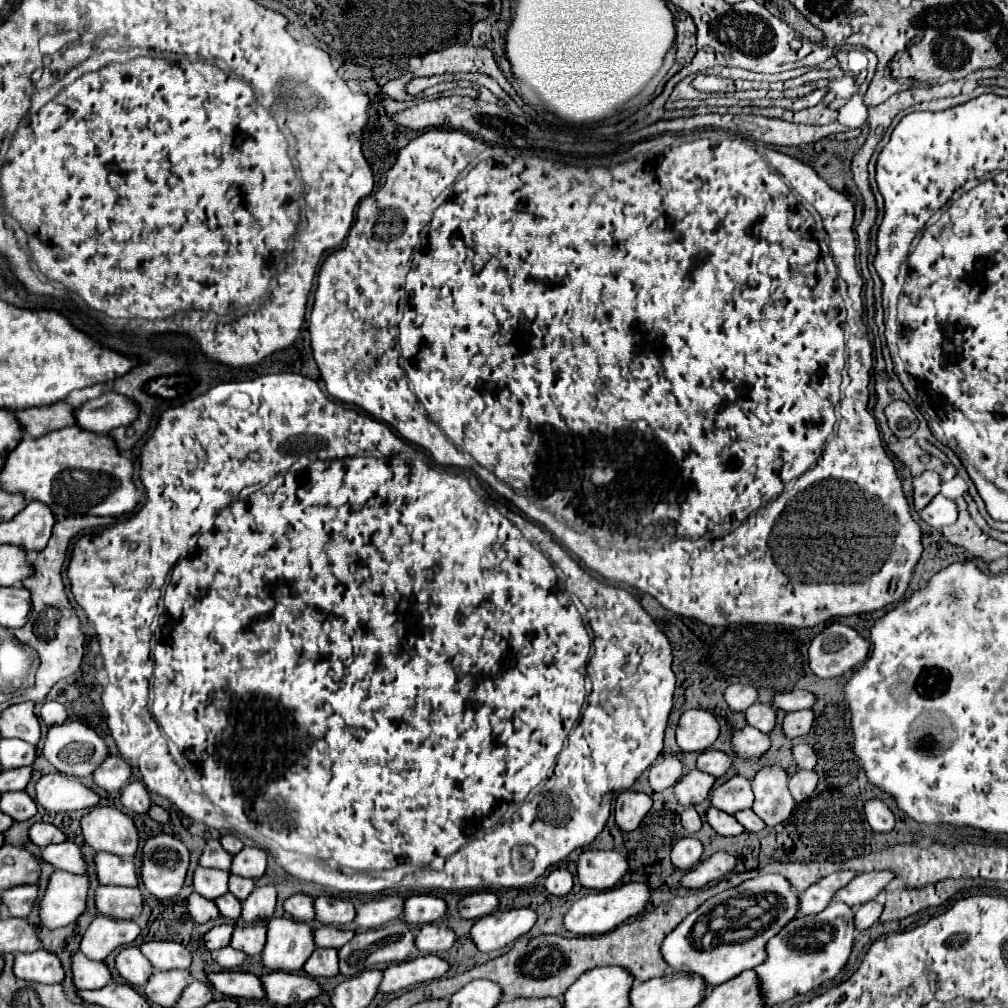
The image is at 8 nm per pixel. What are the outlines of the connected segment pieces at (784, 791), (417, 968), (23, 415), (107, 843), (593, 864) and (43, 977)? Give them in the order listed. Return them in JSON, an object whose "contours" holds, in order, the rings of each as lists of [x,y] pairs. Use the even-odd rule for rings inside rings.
{"contours":[[[[763,768],[751,782],[755,802],[753,812],[767,824],[777,826],[793,812],[795,800],[787,788],[787,772],[781,768]]],[[[419,956],[409,962],[391,964],[383,970],[383,980],[379,984],[379,992],[393,994],[407,986],[415,986],[421,982],[437,980],[449,970],[449,964],[439,956]]],[[[55,402],[53,406],[41,406],[33,410],[17,410],[15,412],[23,432],[31,438],[39,438],[41,434],[49,434],[53,430],[61,430],[65,426],[73,426],[73,408]]],[[[95,806],[81,818],[83,840],[97,852],[135,856],[139,834],[133,820],[113,806]]],[[[585,850],[577,860],[577,880],[591,890],[609,890],[627,868],[625,856],[615,850]]],[[[43,948],[31,954],[17,954],[13,962],[13,974],[21,980],[41,984],[59,984],[65,976],[59,958]]]]}

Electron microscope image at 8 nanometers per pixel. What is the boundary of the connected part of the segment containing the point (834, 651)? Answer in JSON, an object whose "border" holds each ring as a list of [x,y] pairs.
{"border":[[[831,624],[811,640],[809,668],[819,678],[839,678],[861,666],[869,654],[869,642],[845,624]]]}

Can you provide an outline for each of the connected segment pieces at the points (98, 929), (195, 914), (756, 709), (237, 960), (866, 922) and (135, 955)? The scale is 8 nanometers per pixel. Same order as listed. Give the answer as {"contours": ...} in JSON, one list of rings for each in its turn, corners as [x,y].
{"contours":[[[[97,916],[81,938],[79,950],[89,960],[105,960],[115,948],[129,946],[139,936],[139,926],[133,920],[115,920]]],[[[195,892],[187,898],[187,914],[197,924],[203,924],[203,922],[219,918],[217,906],[211,900],[207,900],[207,898],[203,898],[203,896],[195,894]]],[[[753,704],[745,710],[745,720],[749,726],[767,734],[773,730],[773,726],[777,722],[777,714],[771,704]]],[[[231,946],[215,950],[215,952],[211,952],[211,956],[223,970],[233,970],[235,966],[241,966],[245,960],[245,954],[241,954],[239,950],[235,950]]],[[[865,902],[863,906],[859,906],[859,910],[855,912],[855,918],[853,918],[853,922],[855,922],[855,928],[857,930],[867,930],[869,926],[873,926],[877,920],[879,920],[879,916],[881,916],[881,910],[883,910],[883,906],[879,906],[877,902]]],[[[131,946],[131,948],[123,948],[117,954],[115,970],[123,976],[123,980],[129,986],[139,988],[147,982],[149,974],[153,972],[153,966],[145,956],[141,956],[141,950],[137,946]]]]}

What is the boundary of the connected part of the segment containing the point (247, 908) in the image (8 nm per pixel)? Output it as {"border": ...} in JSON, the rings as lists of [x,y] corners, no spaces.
{"border":[[[275,886],[255,888],[241,904],[241,918],[245,922],[269,920],[273,916],[273,912],[275,912],[275,904],[277,904]]]}

